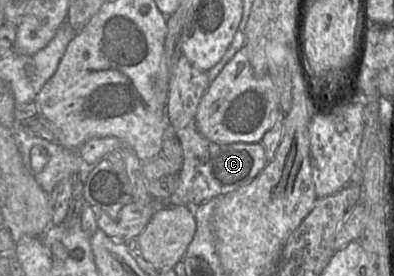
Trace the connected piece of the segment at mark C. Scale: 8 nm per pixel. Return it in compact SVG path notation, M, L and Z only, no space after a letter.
M184 55L180 57L170 74L167 97L167 124L169 123L173 127L181 143L183 149L183 166L181 168L181 174L179 174L178 186L170 197L167 200L155 199L166 203L167 206L196 206L211 198L221 197L251 182L269 162L265 156L264 148L260 143L236 142L219 144L206 139L200 133L196 121L197 110L209 85L208 73L195 67Z

